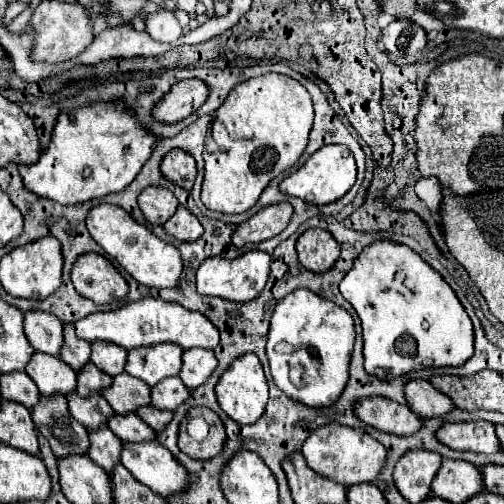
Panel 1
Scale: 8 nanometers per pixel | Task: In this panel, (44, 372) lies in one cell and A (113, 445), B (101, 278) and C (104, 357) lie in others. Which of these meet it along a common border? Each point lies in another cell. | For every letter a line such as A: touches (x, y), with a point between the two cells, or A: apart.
A: apart
B: apart
C: apart

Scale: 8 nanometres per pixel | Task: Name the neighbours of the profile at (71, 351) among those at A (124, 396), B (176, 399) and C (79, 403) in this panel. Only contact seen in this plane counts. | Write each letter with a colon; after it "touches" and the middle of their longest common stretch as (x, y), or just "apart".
A: apart
B: apart
C: apart

